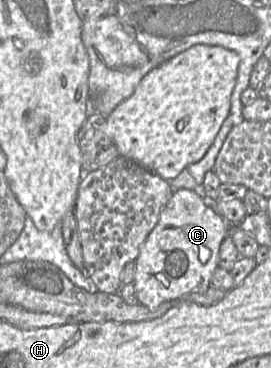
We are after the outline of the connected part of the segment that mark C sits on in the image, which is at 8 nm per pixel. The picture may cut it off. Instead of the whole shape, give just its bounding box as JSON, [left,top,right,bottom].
[134,190,230,310]

